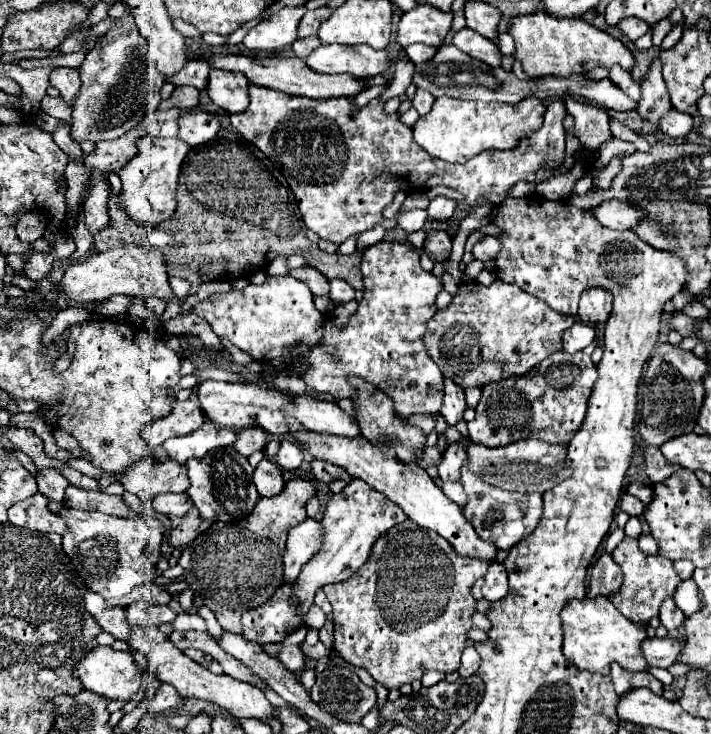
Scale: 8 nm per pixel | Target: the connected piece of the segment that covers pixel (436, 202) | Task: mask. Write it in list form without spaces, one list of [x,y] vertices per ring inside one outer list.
[[[438,196],[438,198],[434,198],[434,200],[430,202],[430,206],[428,206],[428,216],[436,218],[436,220],[448,220],[454,210],[456,210],[456,200]]]

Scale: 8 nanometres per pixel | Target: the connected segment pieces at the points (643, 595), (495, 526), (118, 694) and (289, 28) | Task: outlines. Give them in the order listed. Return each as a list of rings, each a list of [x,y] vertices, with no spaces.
[[[624,538],[616,550],[612,552],[614,560],[620,564],[622,572],[624,572],[624,584],[622,590],[614,596],[610,596],[610,600],[614,602],[614,606],[620,610],[620,614],[624,614],[626,618],[630,618],[632,622],[642,622],[648,624],[648,620],[652,616],[658,616],[660,604],[670,598],[676,590],[676,586],[680,584],[678,574],[672,568],[672,562],[660,554],[656,556],[648,556],[638,548],[638,540],[632,538]]]
[[[466,466],[462,468],[462,486],[468,494],[468,504],[462,508],[466,520],[474,526],[480,538],[496,544],[498,550],[510,550],[522,538],[534,532],[536,524],[542,516],[542,496],[540,494],[508,494],[508,500],[490,500],[490,486],[470,472]]]
[[[94,646],[92,652],[88,652],[72,672],[74,678],[86,686],[86,690],[92,690],[96,694],[102,694],[106,698],[120,698],[120,700],[132,700],[134,694],[140,688],[142,682],[142,670],[134,666],[134,658],[130,652],[116,652],[110,646]]]
[[[284,8],[274,14],[270,20],[260,22],[252,28],[242,44],[250,50],[278,50],[292,44],[298,36],[298,24],[306,8]]]

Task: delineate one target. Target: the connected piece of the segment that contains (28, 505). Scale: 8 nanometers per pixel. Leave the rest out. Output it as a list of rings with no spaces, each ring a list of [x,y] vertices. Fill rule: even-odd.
[[[38,492],[38,494],[34,494],[28,500],[16,502],[16,506],[12,506],[8,510],[8,520],[14,526],[28,528],[28,530],[36,530],[36,532],[56,532],[56,534],[64,534],[66,532],[66,524],[64,524],[64,520],[60,516],[52,514],[46,508],[48,502],[50,500]]]

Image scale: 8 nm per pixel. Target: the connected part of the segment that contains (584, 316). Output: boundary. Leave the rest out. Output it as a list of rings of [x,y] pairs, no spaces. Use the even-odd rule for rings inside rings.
[[[590,288],[580,298],[578,318],[586,324],[590,322],[606,322],[612,310],[612,294],[602,288]]]

